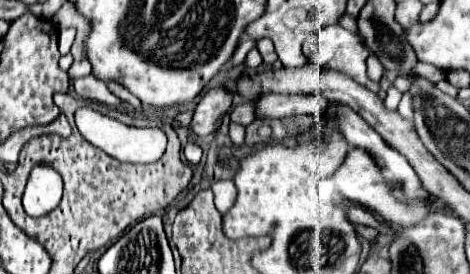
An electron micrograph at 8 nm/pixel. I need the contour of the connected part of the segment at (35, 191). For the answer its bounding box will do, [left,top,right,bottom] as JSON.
[23,164,63,216]

